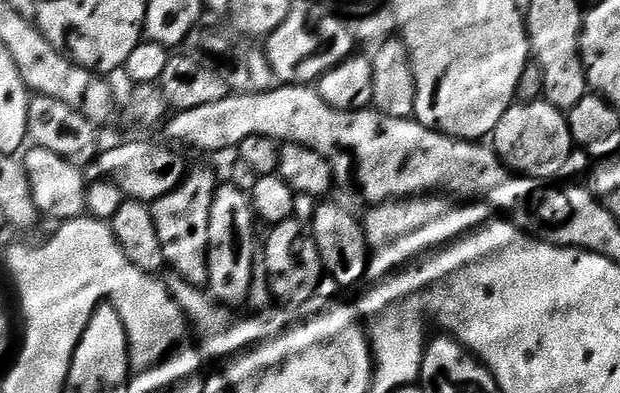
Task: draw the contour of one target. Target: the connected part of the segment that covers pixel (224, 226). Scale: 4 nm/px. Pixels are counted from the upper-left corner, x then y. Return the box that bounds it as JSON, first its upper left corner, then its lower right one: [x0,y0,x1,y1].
[208,184,256,306]

